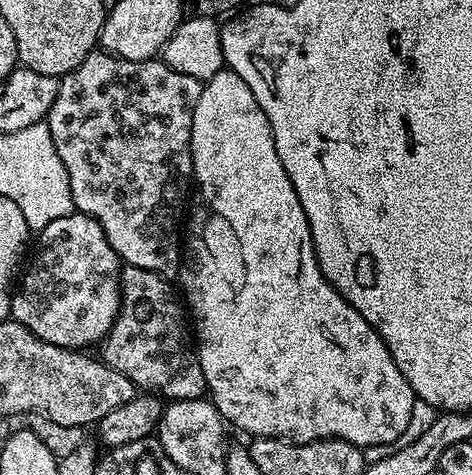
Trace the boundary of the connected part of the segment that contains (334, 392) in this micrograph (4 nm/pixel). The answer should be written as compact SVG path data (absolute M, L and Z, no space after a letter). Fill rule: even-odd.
M223 67L213 78L204 82L199 95L199 103L195 103L195 111L193 112L193 122L191 123L191 147L189 148L193 156L193 181L195 189L201 192L203 200L209 204L209 209L217 217L209 217L202 223L201 229L197 229L193 233L193 238L188 238L187 252L184 254L183 260L179 266L179 278L181 277L180 288L183 290L184 300L187 302L188 308L191 310L192 316L198 317L201 322L196 322L195 325L195 348L197 358L203 367L203 375L205 376L205 387L208 396L211 398L213 405L221 412L222 417L230 426L233 425L237 429L242 429L245 433L253 433L254 438L258 437L284 437L287 441L322 441L328 437L338 437L344 441L350 441L359 446L366 445L393 445L399 439L399 435L403 435L403 431L407 431L407 419L411 419L411 407L414 403L413 392L407 383L407 379L403 375L403 371L399 371L399 367L395 367L395 359L391 359L391 351L387 351L387 343L383 343L383 339L371 327L371 323L367 323L367 319L363 319L363 315L359 315L359 311L355 311L355 307L351 307L351 303L347 303L347 299L329 282L323 275L323 271L317 262L317 256L313 250L313 240L311 239L311 231L307 223L307 215L303 215L303 203L299 203L299 195L295 195L295 187L291 187L291 179L287 179L287 171L283 171L283 163L279 163L279 151L275 151L275 139L271 131L271 123L267 123L267 115L263 115L263 107L259 107L259 102L255 99L255 95L251 95L251 87L247 87L247 83L243 83L243 79L239 79L239 75L235 75L235 71L231 71L227 67Z

